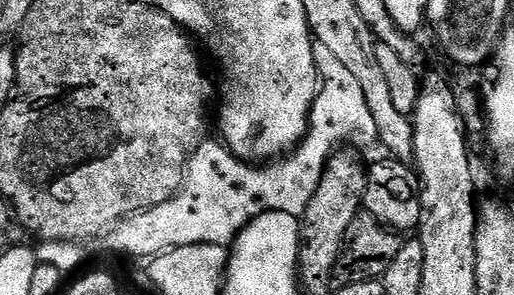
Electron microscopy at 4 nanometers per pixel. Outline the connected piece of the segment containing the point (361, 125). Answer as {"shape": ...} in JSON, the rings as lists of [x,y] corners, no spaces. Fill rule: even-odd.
{"shape":[[[320,45],[315,47],[315,64],[319,67],[321,89],[311,109],[307,132],[294,150],[278,160],[259,165],[244,162],[222,141],[205,140],[191,157],[179,191],[165,200],[165,204],[152,210],[140,210],[123,219],[110,231],[112,248],[131,258],[150,260],[156,254],[164,254],[166,250],[181,248],[185,244],[230,247],[257,216],[269,212],[302,216],[317,192],[317,184],[321,184],[323,169],[336,151],[347,144],[342,142],[352,138],[354,149],[367,152],[379,141],[377,124],[373,124],[365,95],[357,80],[345,69],[345,64],[340,64],[329,48]]]}

